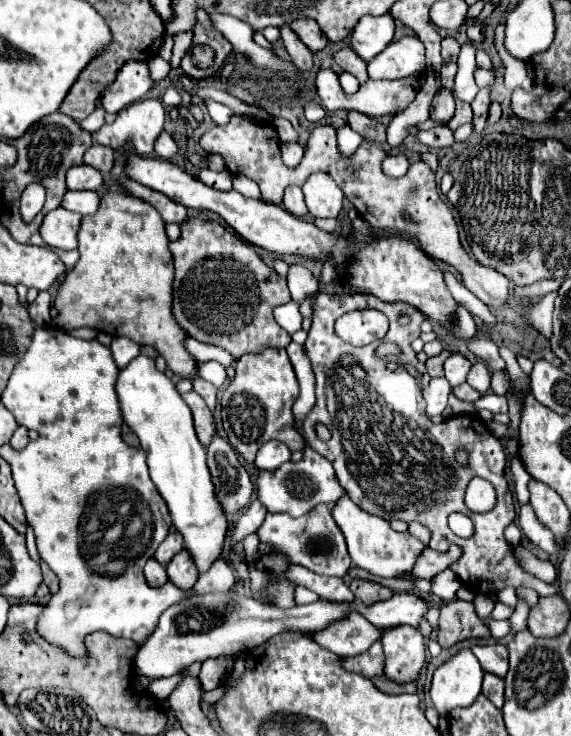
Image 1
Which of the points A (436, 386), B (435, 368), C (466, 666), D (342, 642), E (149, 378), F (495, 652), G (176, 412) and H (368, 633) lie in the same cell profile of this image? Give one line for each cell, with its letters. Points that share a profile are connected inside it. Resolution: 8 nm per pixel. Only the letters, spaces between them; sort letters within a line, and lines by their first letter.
A
B
C
D H
E G
F

